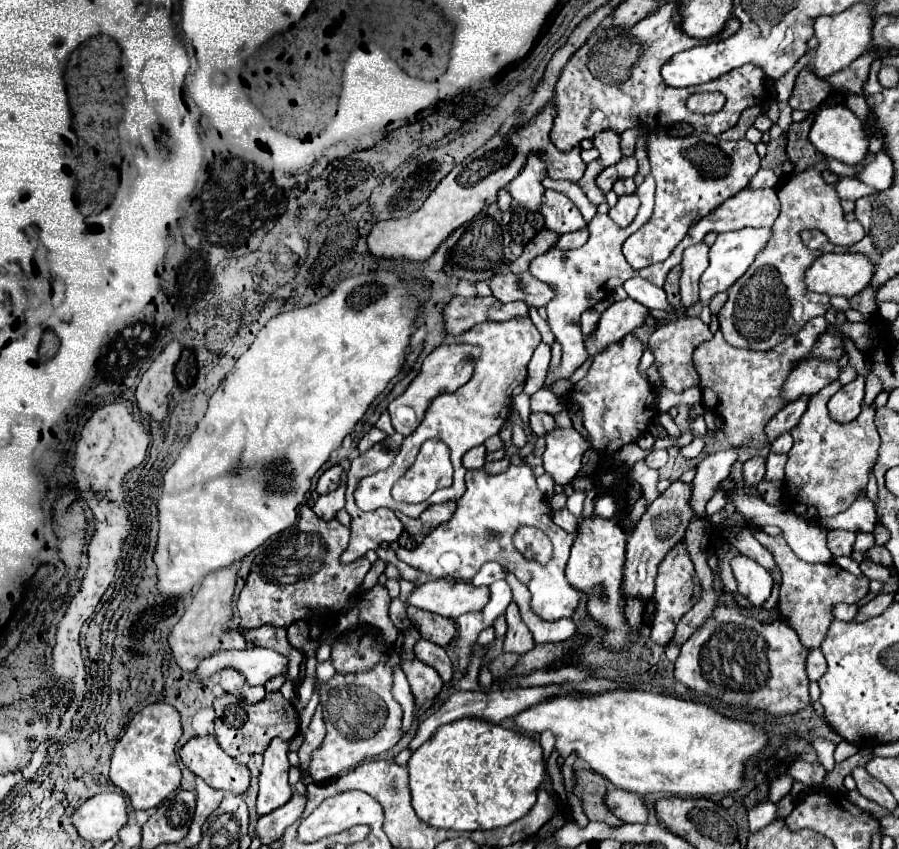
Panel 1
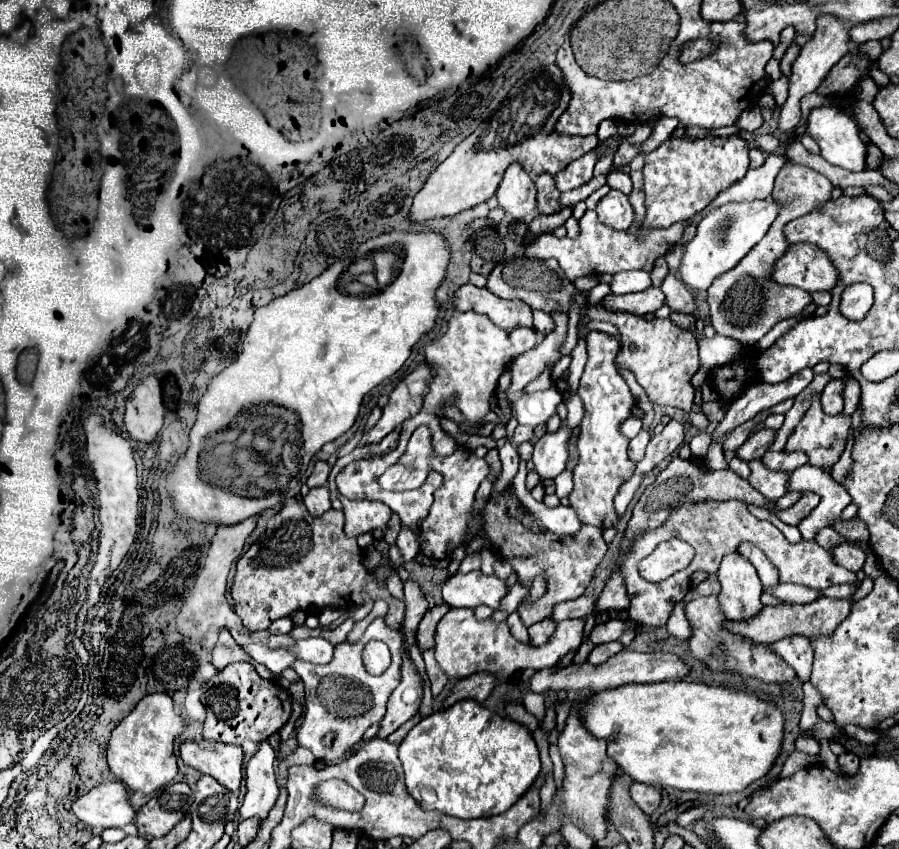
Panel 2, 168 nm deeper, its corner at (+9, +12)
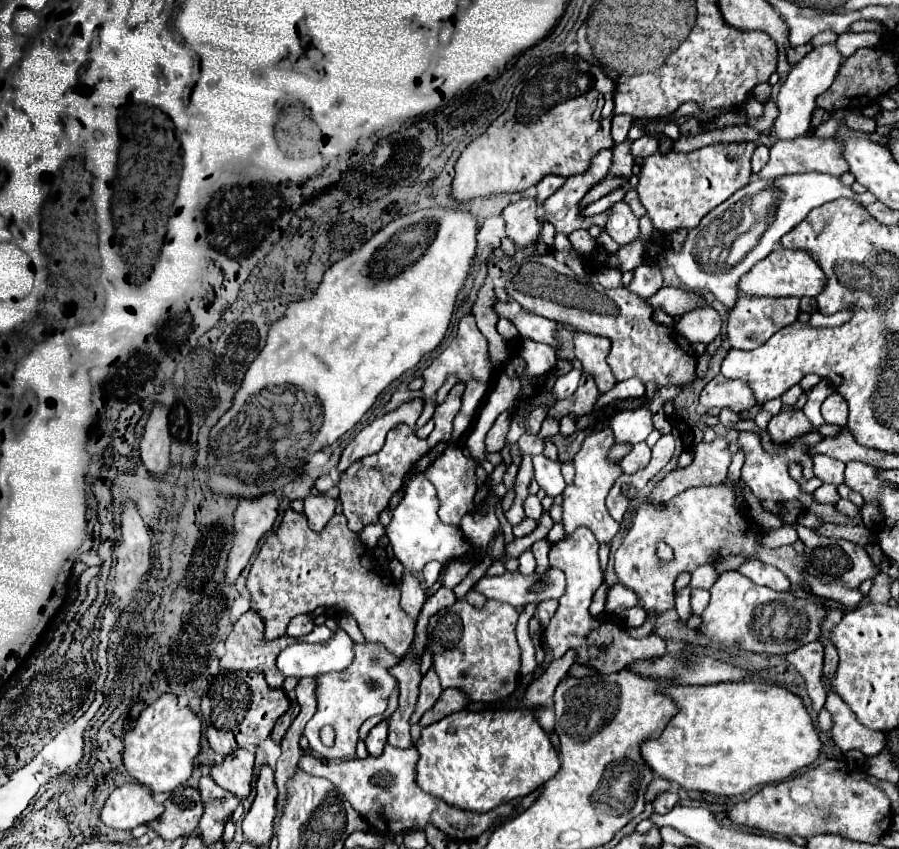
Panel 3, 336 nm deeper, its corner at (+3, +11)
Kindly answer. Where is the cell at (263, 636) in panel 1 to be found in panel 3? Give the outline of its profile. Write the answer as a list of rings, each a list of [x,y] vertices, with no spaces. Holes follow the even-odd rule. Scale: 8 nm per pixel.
[[[298,615],[298,617],[294,617],[290,621],[286,635],[302,637],[302,635],[308,635],[312,629],[314,629],[314,619],[310,615]]]

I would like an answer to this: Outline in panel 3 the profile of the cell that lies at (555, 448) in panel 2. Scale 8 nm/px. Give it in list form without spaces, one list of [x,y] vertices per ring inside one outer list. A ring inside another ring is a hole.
[[[534,455],[534,479],[538,481],[540,489],[546,491],[548,497],[556,497],[564,491],[566,483],[560,473],[560,461],[550,461],[544,455]]]

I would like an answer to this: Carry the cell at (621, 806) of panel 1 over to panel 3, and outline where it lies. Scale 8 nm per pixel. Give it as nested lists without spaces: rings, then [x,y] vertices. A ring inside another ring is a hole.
[[[666,791],[654,799],[654,811],[656,813],[668,813],[678,803],[678,793]]]

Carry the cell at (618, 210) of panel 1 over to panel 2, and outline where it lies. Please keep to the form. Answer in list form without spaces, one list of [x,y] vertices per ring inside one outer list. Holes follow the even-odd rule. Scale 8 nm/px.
[[[610,190],[598,202],[596,214],[604,224],[612,228],[620,228],[620,230],[628,230],[634,220],[634,210],[628,202],[628,196],[624,196],[620,190]]]

